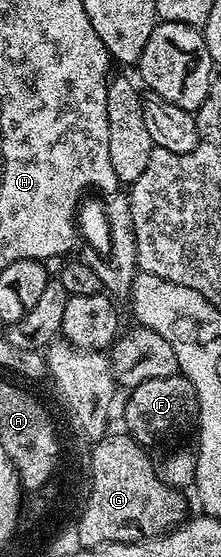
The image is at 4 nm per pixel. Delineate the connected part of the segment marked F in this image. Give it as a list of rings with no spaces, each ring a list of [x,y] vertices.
[[[181,374],[165,378],[149,378],[149,382],[141,382],[126,395],[127,405],[123,408],[123,420],[127,423],[126,431],[138,444],[144,446],[173,439],[190,424],[192,427],[199,414],[197,390],[193,390],[193,382],[189,382],[189,378]]]

